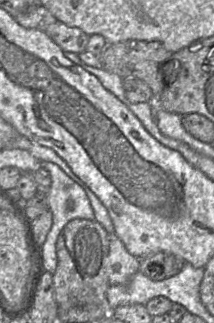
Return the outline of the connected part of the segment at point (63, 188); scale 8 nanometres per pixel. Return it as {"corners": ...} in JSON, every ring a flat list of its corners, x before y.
{"corners":[[41,162,41,168,51,177,47,193,53,223,42,247,45,271,54,274,58,260,56,242,59,234,71,220,95,220,94,211,84,189,63,170,51,162]]}

